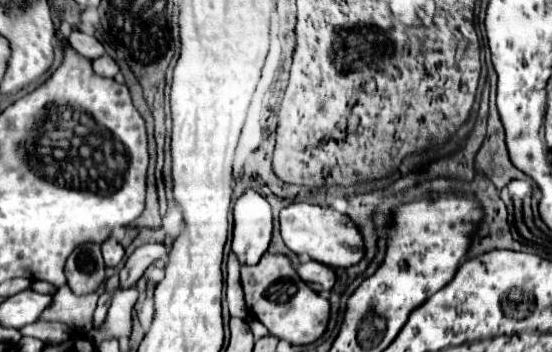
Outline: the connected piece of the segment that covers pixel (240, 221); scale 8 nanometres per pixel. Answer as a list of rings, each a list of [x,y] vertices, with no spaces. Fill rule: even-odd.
[[[252,189],[244,191],[234,205],[232,251],[238,255],[240,263],[254,265],[268,249],[270,237],[272,237],[272,207],[260,193]]]

